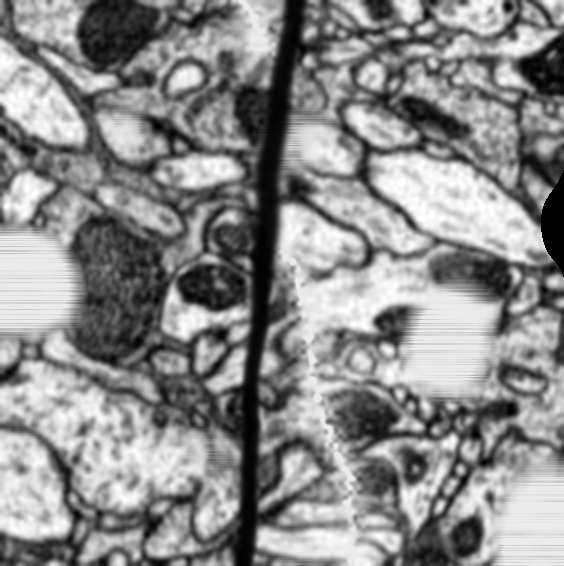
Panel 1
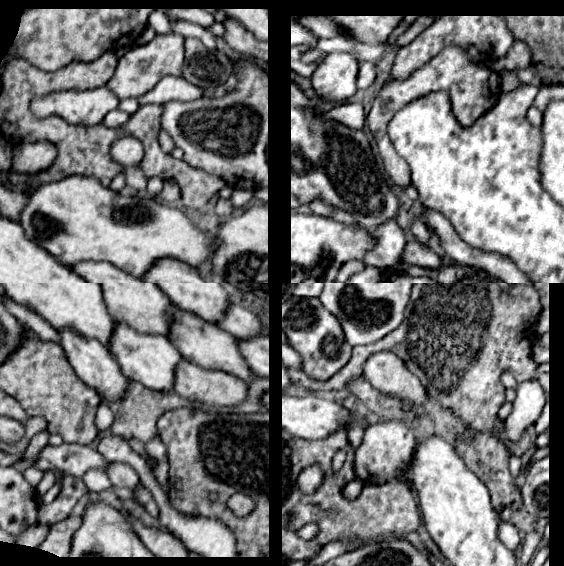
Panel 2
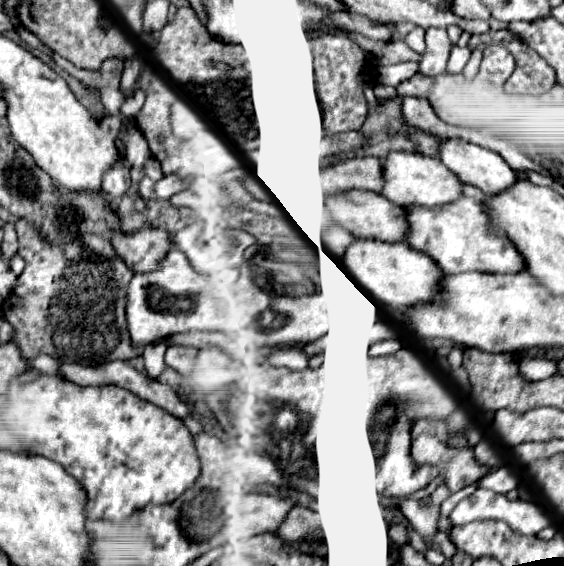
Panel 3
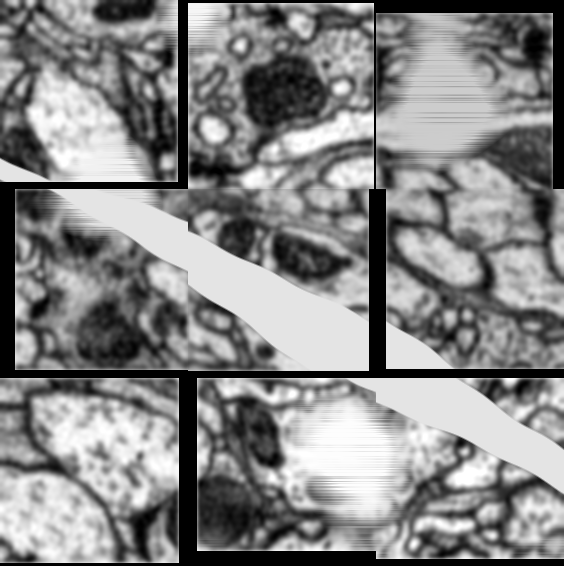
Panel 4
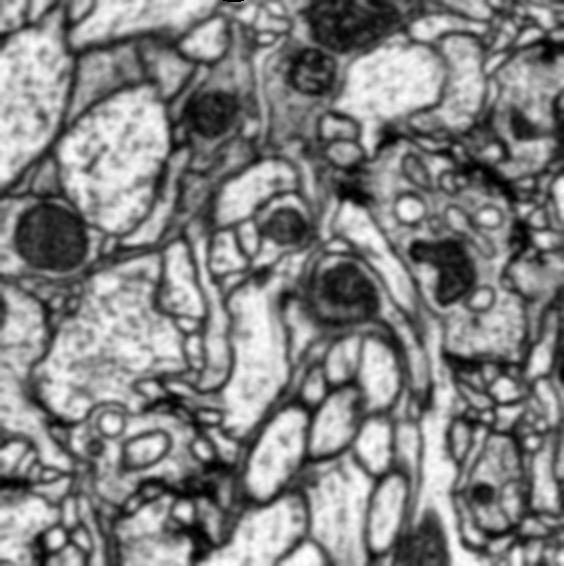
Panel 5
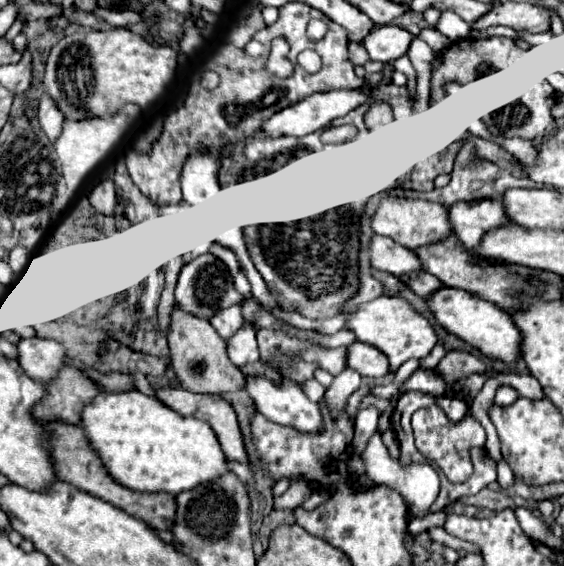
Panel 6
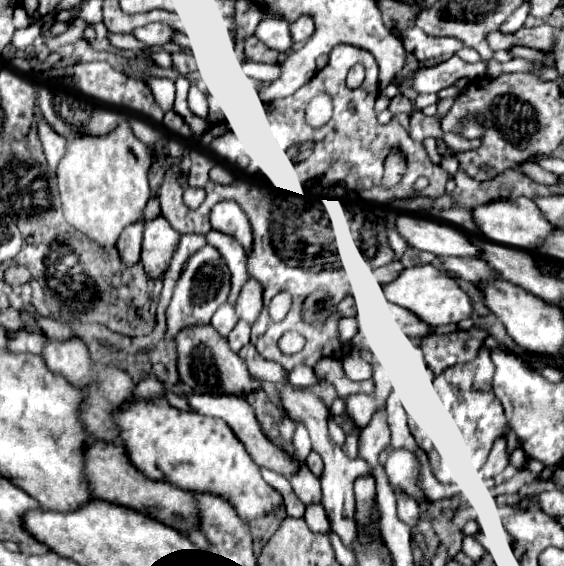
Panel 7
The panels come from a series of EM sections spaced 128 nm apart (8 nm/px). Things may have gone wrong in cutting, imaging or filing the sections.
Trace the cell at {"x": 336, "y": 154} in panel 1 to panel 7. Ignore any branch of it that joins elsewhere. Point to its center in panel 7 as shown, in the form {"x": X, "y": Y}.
{"x": 515, "y": 225}

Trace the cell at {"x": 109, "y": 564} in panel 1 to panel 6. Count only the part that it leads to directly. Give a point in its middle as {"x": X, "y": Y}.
{"x": 148, "y": 448}

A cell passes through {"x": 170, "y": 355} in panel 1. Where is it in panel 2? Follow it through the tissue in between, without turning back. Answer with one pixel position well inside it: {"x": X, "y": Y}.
{"x": 421, "y": 255}

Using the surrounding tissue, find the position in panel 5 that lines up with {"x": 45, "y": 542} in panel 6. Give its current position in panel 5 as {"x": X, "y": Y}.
{"x": 0, "y": 83}

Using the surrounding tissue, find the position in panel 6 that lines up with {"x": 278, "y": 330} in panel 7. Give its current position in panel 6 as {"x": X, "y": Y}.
{"x": 283, "y": 346}

